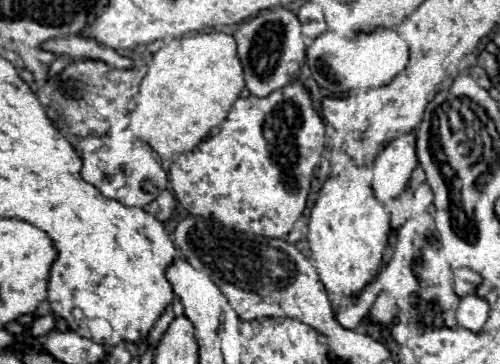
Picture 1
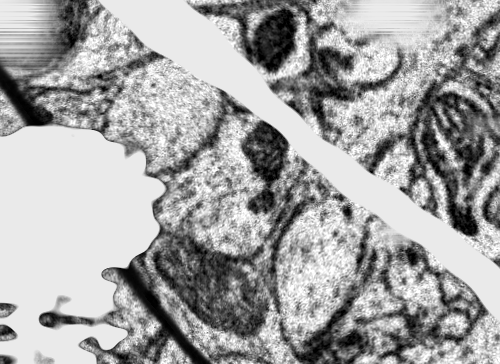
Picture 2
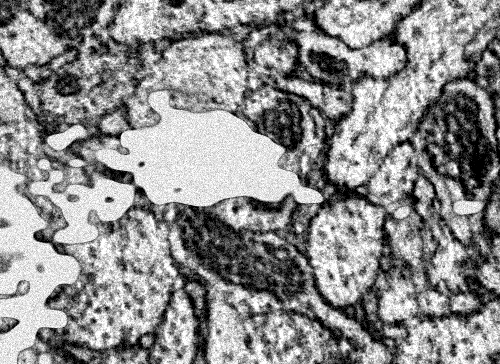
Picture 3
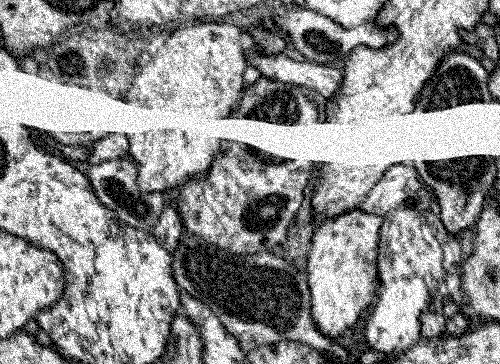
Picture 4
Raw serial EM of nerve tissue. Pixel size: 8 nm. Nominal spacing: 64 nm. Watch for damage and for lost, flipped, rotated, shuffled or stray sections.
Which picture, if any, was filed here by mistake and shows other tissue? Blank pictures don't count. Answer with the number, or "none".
none

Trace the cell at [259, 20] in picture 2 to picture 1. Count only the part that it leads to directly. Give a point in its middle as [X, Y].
[267, 44]

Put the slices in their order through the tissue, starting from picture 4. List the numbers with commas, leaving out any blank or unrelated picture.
4, 3, 2, 1

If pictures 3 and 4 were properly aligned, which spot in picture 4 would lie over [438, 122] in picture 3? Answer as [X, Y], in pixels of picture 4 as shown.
[440, 94]

